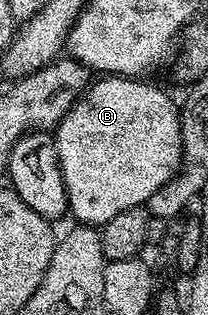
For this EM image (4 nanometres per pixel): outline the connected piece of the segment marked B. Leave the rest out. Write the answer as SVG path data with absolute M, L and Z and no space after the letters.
M104 75L53 129L67 207L80 225L102 226L121 210L146 205L149 194L161 190L179 171L183 157L180 109L169 93L147 82Z

